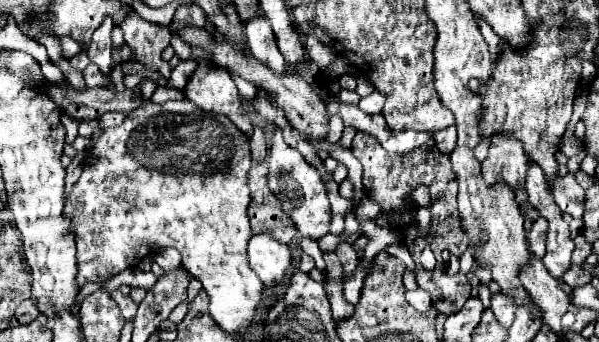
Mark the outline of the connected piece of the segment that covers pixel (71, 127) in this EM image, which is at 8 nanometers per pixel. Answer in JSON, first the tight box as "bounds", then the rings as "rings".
{"bounds":[62,115,78,143],"rings":[[[62,115],[62,125],[66,127],[66,143],[72,143],[72,139],[78,135],[78,123],[70,115]]]}

